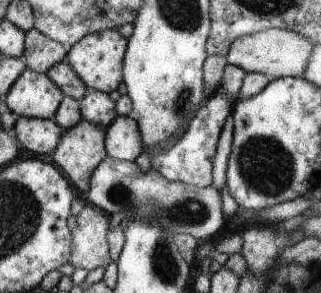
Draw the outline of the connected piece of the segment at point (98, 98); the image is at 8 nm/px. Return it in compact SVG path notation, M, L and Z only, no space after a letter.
M88 89L86 96L79 102L84 119L98 126L110 126L118 115L109 93Z

